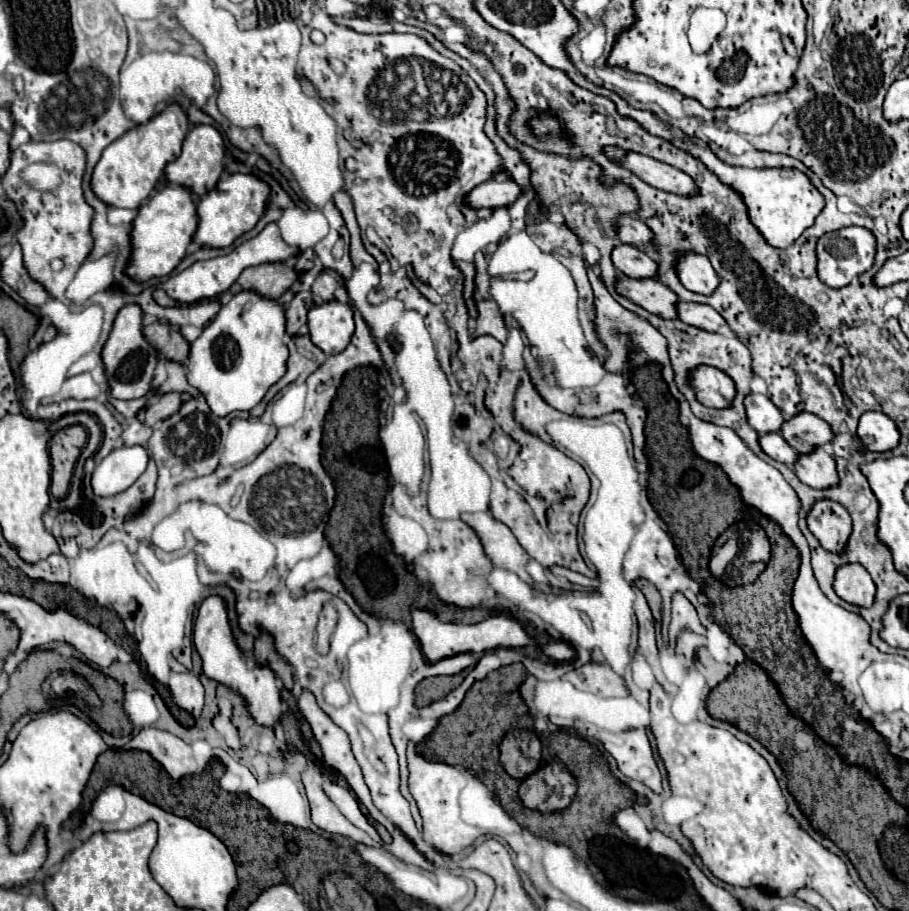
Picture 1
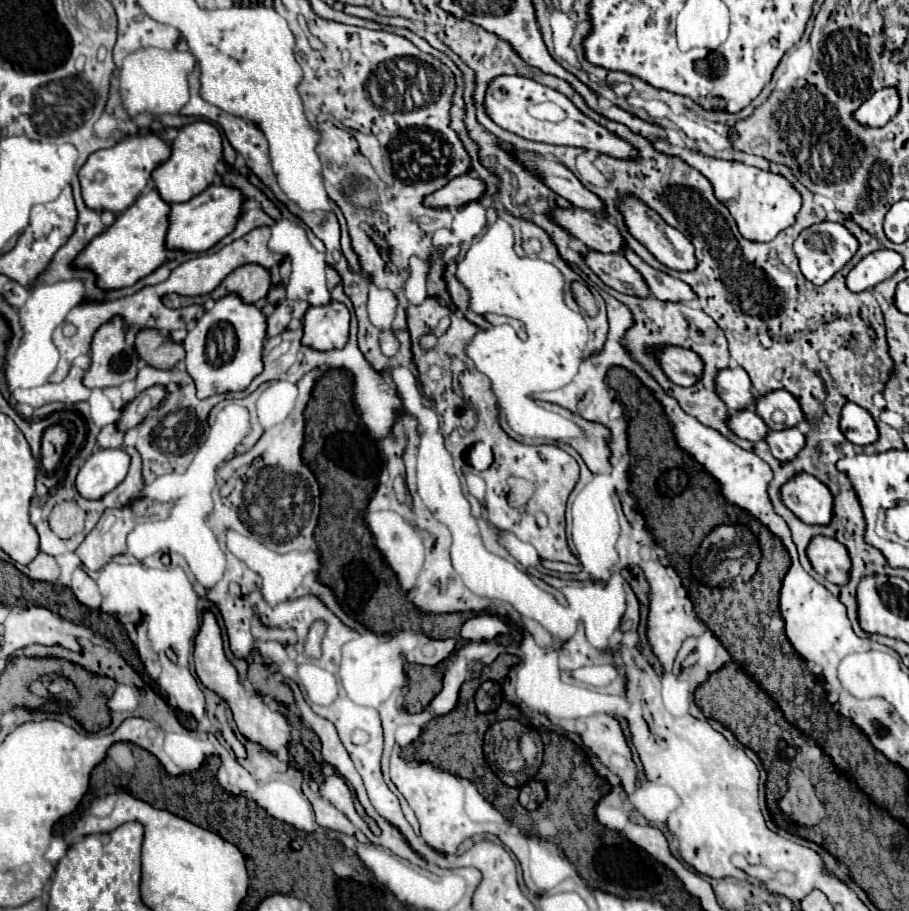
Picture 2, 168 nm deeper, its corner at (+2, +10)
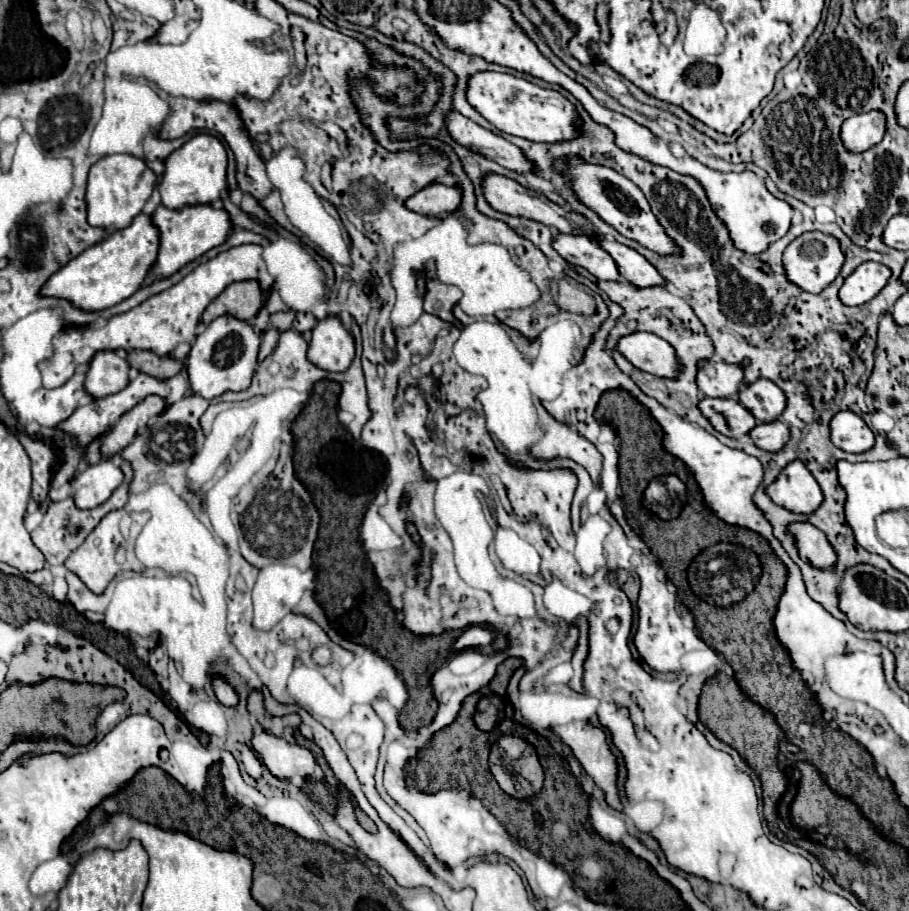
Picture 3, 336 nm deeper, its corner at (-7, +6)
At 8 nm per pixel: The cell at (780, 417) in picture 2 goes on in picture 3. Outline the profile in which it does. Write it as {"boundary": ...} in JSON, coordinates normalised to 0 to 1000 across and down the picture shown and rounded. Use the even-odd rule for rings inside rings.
{"boundary":[[[840,414],[825,423],[814,425],[812,440],[836,464],[847,464],[847,462],[856,460],[865,447],[865,436],[862,436],[860,427],[856,427],[849,418],[840,416]]]}

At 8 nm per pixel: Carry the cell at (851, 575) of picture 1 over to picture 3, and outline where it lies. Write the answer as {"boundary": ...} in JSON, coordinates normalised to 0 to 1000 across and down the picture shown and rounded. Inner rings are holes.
{"boundary":[[[876,572],[876,574],[867,576],[867,585],[871,585],[871,589],[876,589],[876,603],[878,603],[878,609],[882,616],[889,614],[895,622],[902,622],[902,625],[917,622],[920,607],[913,600],[906,585],[902,585],[902,581],[898,581],[895,576]]]}

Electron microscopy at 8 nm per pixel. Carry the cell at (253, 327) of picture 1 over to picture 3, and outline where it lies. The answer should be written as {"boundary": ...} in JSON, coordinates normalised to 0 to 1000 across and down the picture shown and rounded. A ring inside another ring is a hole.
{"boundary":[[[246,346],[229,355],[229,359],[211,377],[211,385],[205,394],[205,407],[209,416],[209,427],[224,438],[235,438],[249,429],[266,429],[275,425],[282,392],[286,381],[286,368],[279,366],[277,357],[260,348]]]}

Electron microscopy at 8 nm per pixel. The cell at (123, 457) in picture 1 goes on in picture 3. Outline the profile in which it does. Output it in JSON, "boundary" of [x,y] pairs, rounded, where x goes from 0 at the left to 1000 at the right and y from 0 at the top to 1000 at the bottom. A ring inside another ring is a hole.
{"boundary":[[[119,504],[108,510],[95,513],[88,521],[81,524],[79,546],[86,559],[103,559],[112,554],[123,539],[134,530],[134,517],[123,510]]]}

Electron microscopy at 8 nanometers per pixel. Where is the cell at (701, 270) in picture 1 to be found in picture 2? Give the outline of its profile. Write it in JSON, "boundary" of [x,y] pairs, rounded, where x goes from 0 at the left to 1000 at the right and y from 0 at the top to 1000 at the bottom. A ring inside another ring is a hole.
{"boundary":[[[692,216],[688,221],[681,223],[685,236],[688,236],[688,245],[692,249],[692,256],[705,265],[718,280],[723,286],[727,286],[729,291],[734,291],[736,295],[743,297],[760,297],[765,295],[767,286],[765,286],[765,271],[760,269],[760,265],[756,265],[756,260],[751,260],[751,256],[747,256],[743,249],[734,247],[721,232],[716,232],[712,225],[707,225],[705,221]]]}

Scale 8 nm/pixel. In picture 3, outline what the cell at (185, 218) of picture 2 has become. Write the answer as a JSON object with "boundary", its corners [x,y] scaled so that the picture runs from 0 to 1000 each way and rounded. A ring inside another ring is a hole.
{"boundary":[[[174,225],[172,232],[167,234],[167,247],[172,247],[176,254],[174,282],[172,282],[172,289],[165,293],[165,300],[169,302],[169,306],[185,306],[205,289],[213,286],[229,273],[240,271],[242,267],[249,265],[255,251],[253,236],[246,229],[235,229],[233,225],[216,225],[198,232],[187,232],[180,225]]]}

